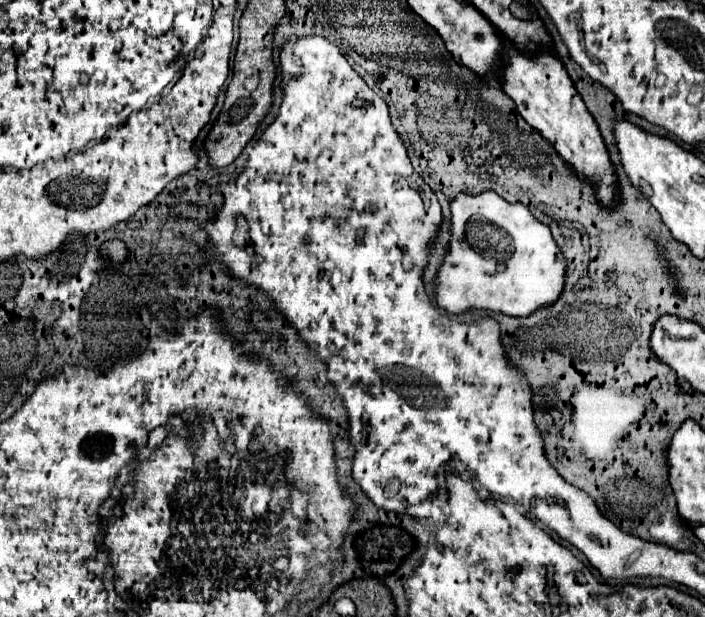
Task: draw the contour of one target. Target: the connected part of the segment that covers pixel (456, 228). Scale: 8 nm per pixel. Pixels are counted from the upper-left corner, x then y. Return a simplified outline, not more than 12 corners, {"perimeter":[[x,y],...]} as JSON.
{"perimeter":[[497,192],[451,202],[449,314],[557,302],[549,228]]}

